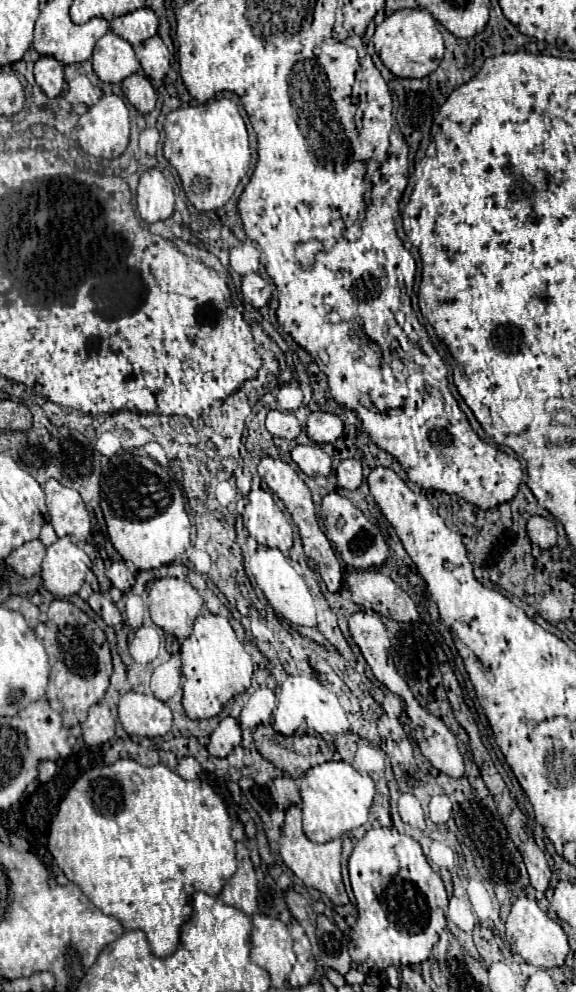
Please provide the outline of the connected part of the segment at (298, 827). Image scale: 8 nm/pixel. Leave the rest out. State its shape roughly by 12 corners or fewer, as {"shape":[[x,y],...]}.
{"shape":[[292,805],[280,855],[304,885],[346,905],[342,841],[312,843]]}

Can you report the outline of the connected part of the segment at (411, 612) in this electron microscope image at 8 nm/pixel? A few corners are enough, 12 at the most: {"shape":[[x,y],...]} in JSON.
{"shape":[[350,571],[352,601],[414,623],[414,601],[388,575]]}

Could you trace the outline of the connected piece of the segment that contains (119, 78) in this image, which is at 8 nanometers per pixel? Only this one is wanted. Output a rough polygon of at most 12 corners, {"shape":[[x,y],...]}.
{"shape":[[108,31],[96,41],[100,81],[122,83],[140,69],[132,45]]}

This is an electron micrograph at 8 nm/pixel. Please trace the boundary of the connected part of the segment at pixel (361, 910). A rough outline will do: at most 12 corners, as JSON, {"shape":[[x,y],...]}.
{"shape":[[370,829],[348,869],[352,961],[426,961],[448,895],[420,843]]}

